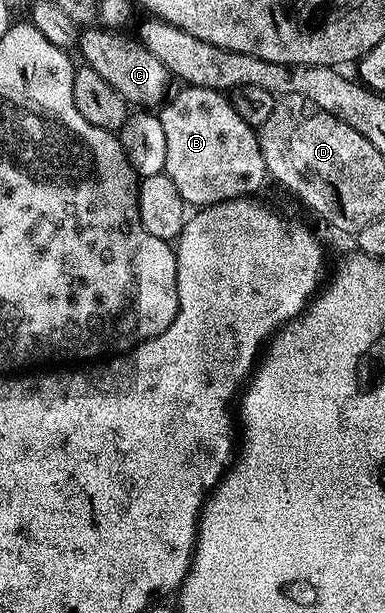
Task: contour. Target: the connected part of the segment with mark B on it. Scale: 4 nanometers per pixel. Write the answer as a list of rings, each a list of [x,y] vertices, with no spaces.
[[[182,86],[181,93],[160,110],[163,133],[167,133],[164,174],[175,181],[186,204],[200,209],[230,199],[252,196],[267,179],[257,131],[243,121],[220,90]]]

